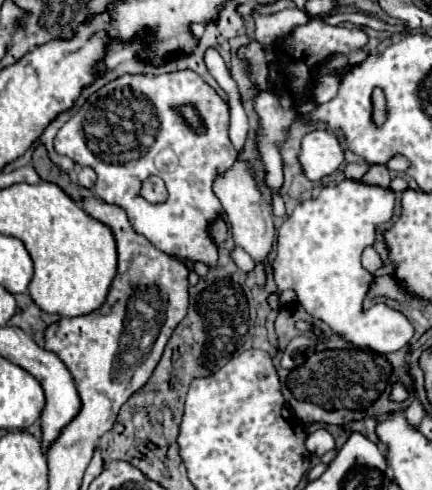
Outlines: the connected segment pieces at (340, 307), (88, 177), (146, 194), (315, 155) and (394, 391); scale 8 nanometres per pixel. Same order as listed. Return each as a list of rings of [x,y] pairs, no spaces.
[[[344,179],[342,183],[334,187],[324,187],[320,191],[318,199],[302,201],[294,213],[284,221],[284,225],[278,231],[276,237],[276,257],[270,263],[274,281],[280,291],[292,289],[298,297],[298,303],[316,319],[324,321],[334,333],[342,335],[346,341],[352,341],[358,347],[372,349],[376,353],[392,353],[408,345],[408,341],[414,335],[414,329],[410,321],[400,313],[384,303],[377,303],[368,310],[362,309],[362,299],[368,293],[368,287],[374,279],[372,273],[368,273],[360,265],[362,251],[374,243],[374,227],[378,223],[384,223],[394,213],[394,193],[392,189],[382,189],[374,185],[364,185],[360,181]]]
[[[84,167],[80,173],[78,173],[78,183],[86,189],[92,189],[94,187],[94,181],[96,181],[96,173],[90,169],[90,167]]]
[[[148,177],[141,187],[140,195],[148,202],[157,204],[166,201],[168,191],[164,189],[164,181],[160,177]]]
[[[316,129],[302,139],[300,163],[308,179],[318,181],[334,173],[342,161],[344,161],[344,149],[340,147],[340,141],[334,133]]]
[[[394,381],[392,383],[392,389],[390,389],[390,401],[394,401],[394,403],[402,403],[402,401],[406,401],[408,399],[408,389],[406,389],[406,385],[402,383],[402,381]]]

